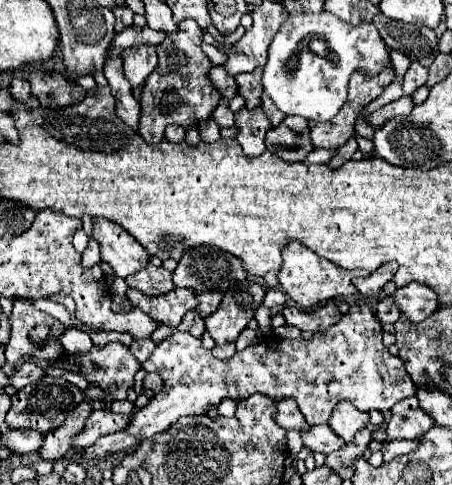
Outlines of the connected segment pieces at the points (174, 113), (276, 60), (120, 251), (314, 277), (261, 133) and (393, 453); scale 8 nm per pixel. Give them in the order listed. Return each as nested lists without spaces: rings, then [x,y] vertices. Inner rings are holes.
[[[183,20],[179,24],[179,30],[167,34],[167,38],[157,46],[159,64],[149,74],[139,100],[141,102],[139,134],[145,138],[145,142],[159,144],[169,124],[191,128],[199,122],[209,120],[213,110],[217,108],[221,94],[207,78],[213,64],[201,50],[201,42],[203,42],[203,32],[197,26],[197,22]]]
[[[317,12],[317,14],[297,14],[297,16],[287,16],[277,34],[273,36],[273,42],[269,46],[269,56],[267,64],[263,68],[263,88],[275,102],[275,106],[283,114],[297,114],[313,122],[327,122],[331,120],[339,108],[347,102],[347,82],[353,72],[361,72],[365,78],[377,76],[387,64],[391,62],[389,52],[385,42],[381,40],[377,28],[373,22],[361,22],[359,26],[351,26],[349,22],[343,22],[341,18],[329,14],[329,12]],[[321,36],[329,44],[329,58],[321,58],[309,50],[309,40]]]
[[[93,218],[93,238],[101,246],[103,262],[111,264],[119,278],[127,278],[149,264],[147,250],[121,226],[107,222],[107,218]]]
[[[293,242],[285,248],[283,254],[283,268],[279,272],[279,284],[285,290],[285,294],[295,300],[301,308],[311,308],[319,302],[327,302],[339,296],[351,296],[357,292],[357,288],[351,284],[353,272],[343,270],[335,266],[333,262],[327,262],[325,258],[313,254],[311,250],[305,250],[299,242]]]
[[[261,108],[239,110],[235,114],[237,142],[241,144],[247,156],[259,156],[265,150],[265,132],[271,128],[271,122]]]
[[[391,440],[391,442],[383,442],[383,462],[389,462],[401,454],[411,452],[413,448],[417,448],[419,442],[417,440]]]

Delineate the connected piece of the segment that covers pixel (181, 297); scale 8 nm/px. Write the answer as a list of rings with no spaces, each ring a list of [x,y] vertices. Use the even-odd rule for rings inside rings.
[[[175,288],[169,294],[161,294],[157,298],[149,298],[137,290],[127,290],[127,298],[135,308],[143,310],[165,326],[179,326],[185,312],[197,308],[199,304],[197,294],[191,288]]]

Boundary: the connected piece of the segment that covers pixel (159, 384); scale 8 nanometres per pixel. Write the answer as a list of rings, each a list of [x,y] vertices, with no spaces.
[[[153,372],[153,374],[147,374],[145,376],[145,390],[151,390],[151,392],[161,392],[161,388],[163,388],[163,380],[161,380],[161,376],[157,374],[157,372]]]

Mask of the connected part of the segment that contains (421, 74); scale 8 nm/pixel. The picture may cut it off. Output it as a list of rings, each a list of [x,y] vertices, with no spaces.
[[[413,62],[409,70],[403,76],[403,90],[407,96],[411,96],[417,88],[421,88],[427,82],[427,68],[421,66],[419,62]]]

